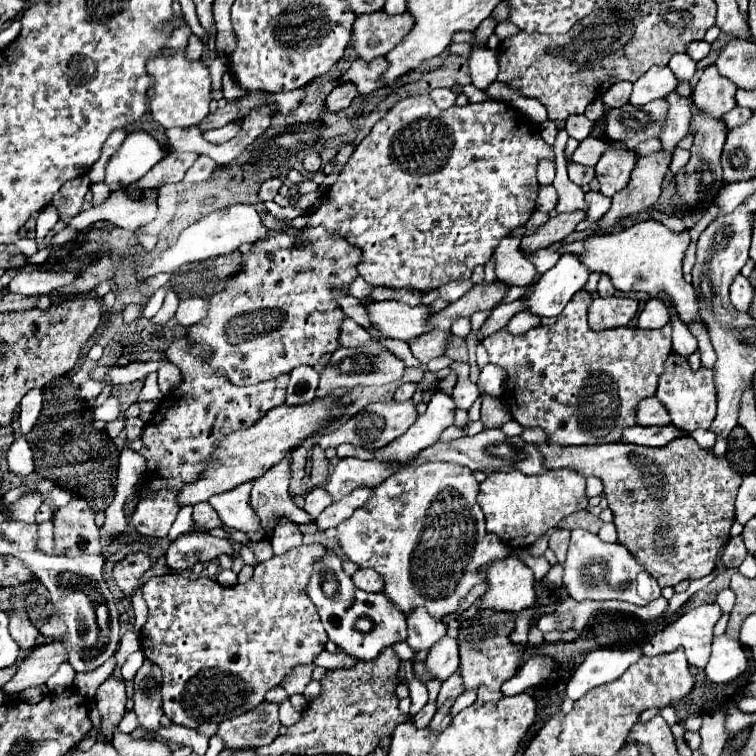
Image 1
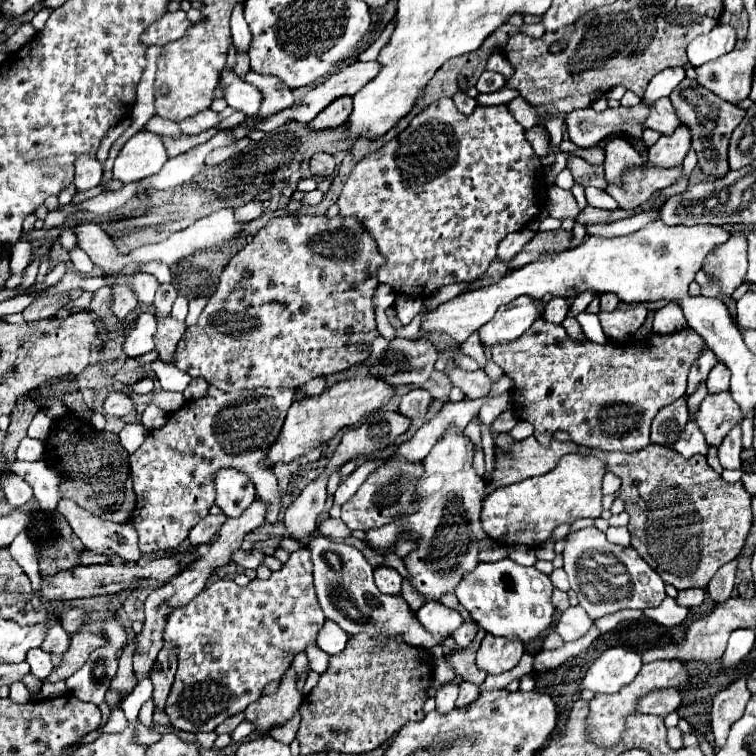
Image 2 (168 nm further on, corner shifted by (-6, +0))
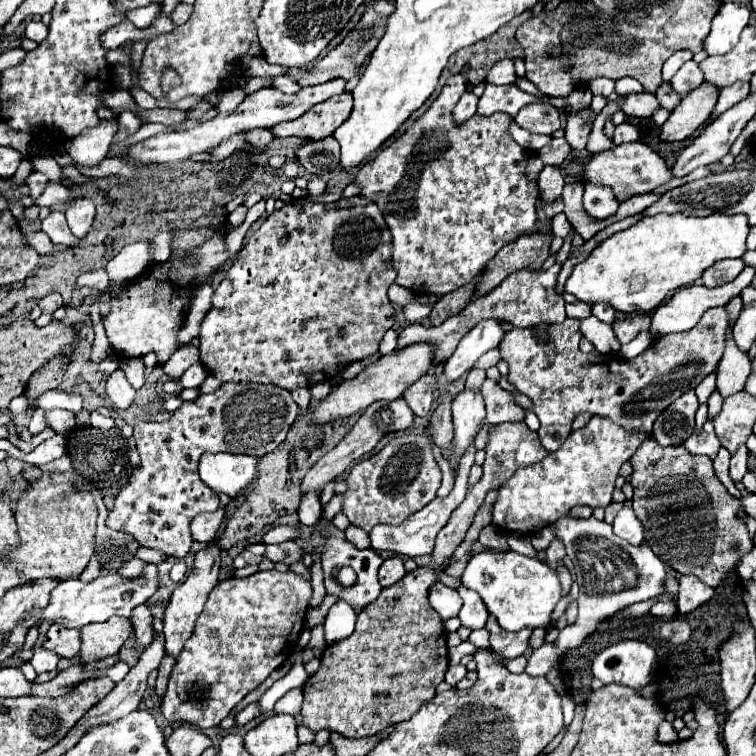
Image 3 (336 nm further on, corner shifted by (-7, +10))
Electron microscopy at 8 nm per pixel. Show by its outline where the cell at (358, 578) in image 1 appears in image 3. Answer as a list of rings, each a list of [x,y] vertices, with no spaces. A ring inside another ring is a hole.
[[[390,557],[380,567],[380,585],[382,587],[390,587],[396,581],[400,581],[404,575],[406,575],[404,561],[400,557]]]

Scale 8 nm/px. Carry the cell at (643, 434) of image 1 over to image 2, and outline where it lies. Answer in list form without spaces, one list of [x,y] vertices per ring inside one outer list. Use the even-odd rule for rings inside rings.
[[[689,421],[683,435],[681,435],[681,439],[673,445],[673,449],[677,453],[681,453],[683,457],[691,459],[693,455],[707,455],[709,445],[707,445],[703,433],[699,431],[699,425],[695,421]]]

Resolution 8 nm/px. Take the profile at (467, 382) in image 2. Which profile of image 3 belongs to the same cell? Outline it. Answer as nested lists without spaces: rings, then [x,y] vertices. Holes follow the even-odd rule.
[[[486,379],[482,383],[482,395],[486,395],[486,419],[484,423],[504,423],[504,421],[522,421],[524,419],[524,409],[518,407],[510,393],[504,391],[494,379]]]

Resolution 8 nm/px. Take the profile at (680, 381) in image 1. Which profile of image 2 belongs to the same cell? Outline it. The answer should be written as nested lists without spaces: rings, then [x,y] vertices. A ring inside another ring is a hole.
[[[729,393],[707,395],[701,403],[701,409],[695,415],[695,423],[703,431],[707,443],[711,447],[719,447],[723,443],[727,431],[743,421],[741,407],[731,399]]]

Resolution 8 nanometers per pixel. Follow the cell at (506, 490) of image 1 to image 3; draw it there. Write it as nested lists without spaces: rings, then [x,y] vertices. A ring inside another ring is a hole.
[[[592,417],[586,427],[570,433],[558,451],[536,465],[518,469],[518,473],[500,485],[496,503],[492,505],[492,523],[504,533],[536,535],[542,527],[566,515],[574,505],[588,505],[592,509],[610,505],[618,469],[632,457],[644,437],[648,435],[628,433],[608,419]]]

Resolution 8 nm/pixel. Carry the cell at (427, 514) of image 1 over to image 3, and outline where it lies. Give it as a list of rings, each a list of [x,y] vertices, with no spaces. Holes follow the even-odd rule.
[[[464,389],[458,393],[452,401],[452,425],[454,425],[454,437],[450,441],[450,447],[442,449],[442,457],[450,463],[450,467],[456,471],[460,465],[460,459],[464,457],[466,449],[472,445],[476,433],[480,431],[480,425],[486,417],[484,411],[484,399],[480,393]]]

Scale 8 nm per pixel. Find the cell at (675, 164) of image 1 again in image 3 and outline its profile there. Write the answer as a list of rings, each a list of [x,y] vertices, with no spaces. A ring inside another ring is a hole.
[[[636,141],[636,143],[624,143],[618,147],[612,147],[610,151],[596,153],[592,161],[584,167],[584,177],[590,183],[612,187],[616,199],[622,203],[634,195],[650,193],[656,187],[668,183],[672,179],[672,171],[666,167],[664,159],[658,153],[654,153],[648,145]]]

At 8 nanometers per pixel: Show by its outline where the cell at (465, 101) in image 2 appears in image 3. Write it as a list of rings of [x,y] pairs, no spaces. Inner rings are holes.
[[[466,91],[454,107],[454,121],[464,123],[464,119],[468,119],[476,113],[476,105],[478,105],[478,97],[472,91]]]

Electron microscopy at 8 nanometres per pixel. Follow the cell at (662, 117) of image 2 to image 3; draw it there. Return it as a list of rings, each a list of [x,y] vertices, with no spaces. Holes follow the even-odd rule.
[[[654,93],[626,95],[626,103],[622,105],[622,111],[630,117],[650,117],[656,109],[660,109],[660,101]]]

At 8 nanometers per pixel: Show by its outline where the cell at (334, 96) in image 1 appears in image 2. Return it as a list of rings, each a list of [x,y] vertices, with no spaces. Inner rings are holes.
[[[339,97],[335,99],[335,103],[331,103],[327,109],[323,109],[311,123],[309,129],[311,131],[323,131],[323,129],[335,129],[339,125],[343,125],[353,109],[353,99],[351,97]]]

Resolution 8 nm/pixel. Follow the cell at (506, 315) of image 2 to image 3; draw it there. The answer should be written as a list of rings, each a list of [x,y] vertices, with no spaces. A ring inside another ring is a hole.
[[[484,319],[476,327],[472,327],[462,341],[458,343],[452,357],[444,361],[444,373],[448,381],[460,379],[460,375],[468,373],[478,357],[486,351],[496,349],[498,343],[504,339],[504,327],[498,319]]]

